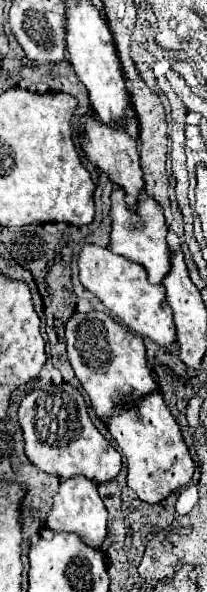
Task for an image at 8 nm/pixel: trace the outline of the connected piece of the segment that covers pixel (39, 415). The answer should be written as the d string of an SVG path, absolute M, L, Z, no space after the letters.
M70 383L56 385L50 391L36 389L28 393L20 403L18 419L24 435L24 453L40 471L58 479L84 475L92 483L108 483L120 473L120 453L94 427L82 393Z

